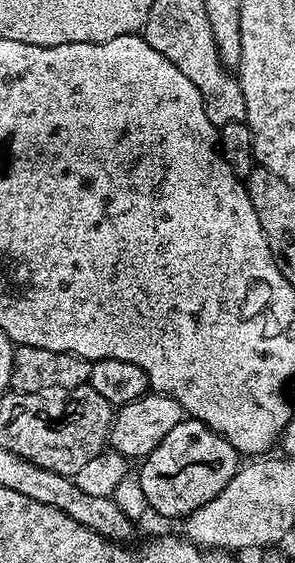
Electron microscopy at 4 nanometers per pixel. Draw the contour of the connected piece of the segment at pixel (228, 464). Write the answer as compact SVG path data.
M184 418L169 430L169 434L165 434L157 450L142 457L140 464L143 465L137 469L137 475L141 490L145 490L148 509L159 516L186 518L229 486L241 467L241 456L224 436L217 434L208 424Z

